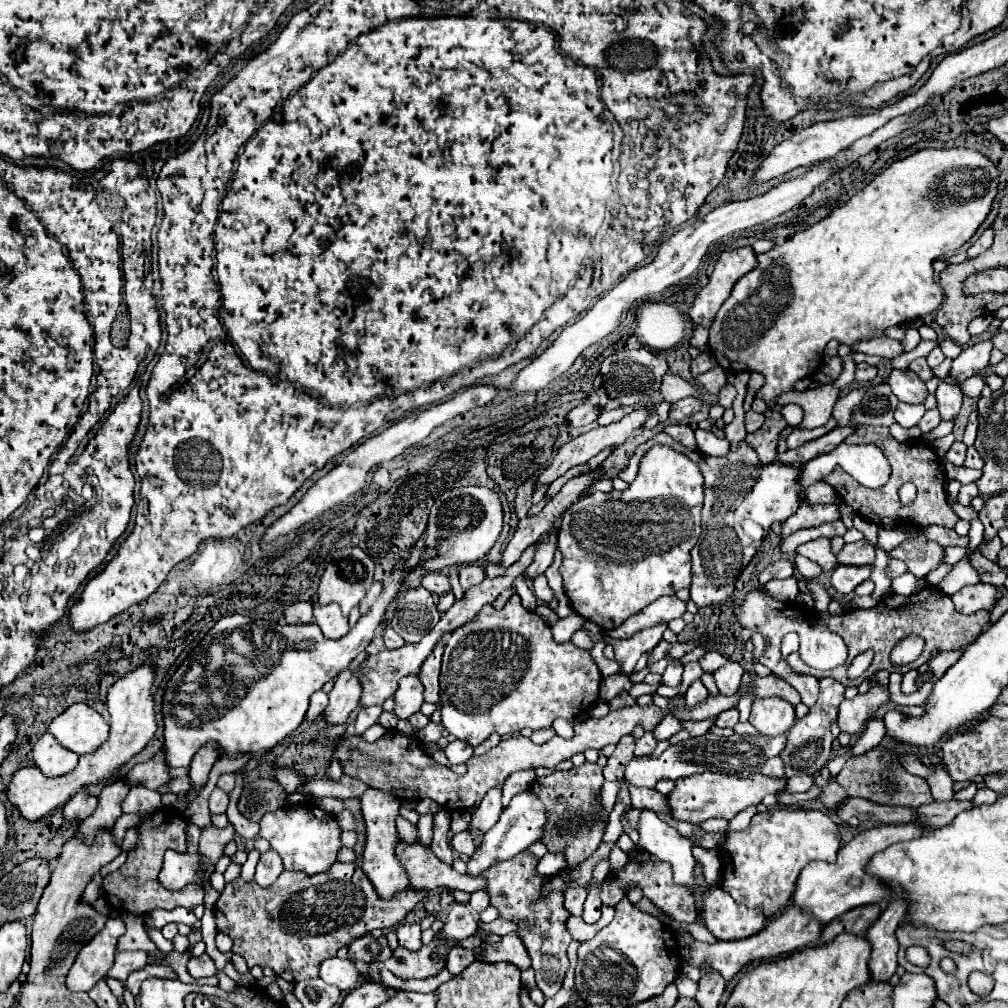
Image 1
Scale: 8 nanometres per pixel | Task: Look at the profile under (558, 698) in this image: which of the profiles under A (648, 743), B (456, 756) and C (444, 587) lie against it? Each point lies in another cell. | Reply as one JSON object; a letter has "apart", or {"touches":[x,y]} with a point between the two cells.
{"A":"apart","B":{"touches":[465,741]},"C":"apart"}

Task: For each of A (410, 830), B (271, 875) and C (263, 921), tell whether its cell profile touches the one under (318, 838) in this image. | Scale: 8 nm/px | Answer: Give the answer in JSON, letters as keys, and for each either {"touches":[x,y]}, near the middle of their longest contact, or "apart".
{"A":"apart","B":{"touches":[279,857]},"C":{"touches":[310,873]}}

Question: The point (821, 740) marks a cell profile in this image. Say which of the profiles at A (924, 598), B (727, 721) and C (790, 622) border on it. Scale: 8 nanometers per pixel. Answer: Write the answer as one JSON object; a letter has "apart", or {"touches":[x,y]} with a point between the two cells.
{"A":{"touches":[838,681]},"B":"apart","C":{"touches":[818,694]}}

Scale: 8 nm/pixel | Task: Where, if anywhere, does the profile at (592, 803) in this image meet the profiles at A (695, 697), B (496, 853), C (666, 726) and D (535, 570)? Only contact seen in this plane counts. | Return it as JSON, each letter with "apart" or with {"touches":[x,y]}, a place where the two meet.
{"A":"apart","B":{"touches":[544,811]},"C":"apart","D":"apart"}

